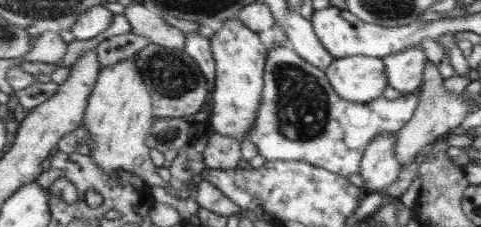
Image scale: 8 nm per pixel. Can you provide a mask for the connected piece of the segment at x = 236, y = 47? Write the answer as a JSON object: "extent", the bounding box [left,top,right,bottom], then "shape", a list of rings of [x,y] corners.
{"extent":[209,19,269,144],"shape":[[[228,19],[211,37],[212,52],[217,62],[217,79],[213,103],[209,109],[212,132],[235,138],[241,144],[249,139],[256,122],[265,87],[265,66],[269,56],[268,45],[240,19]]]}

